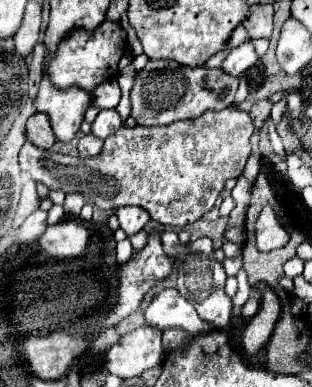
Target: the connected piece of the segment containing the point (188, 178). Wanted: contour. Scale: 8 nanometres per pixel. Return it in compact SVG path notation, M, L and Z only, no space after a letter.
M229 106L159 128L121 126L115 134L105 138L103 152L95 158L73 158L25 142L19 164L35 182L45 184L49 190L79 192L101 210L139 206L159 224L185 228L215 206L229 178L243 174L251 154L253 134L255 124L249 112Z

